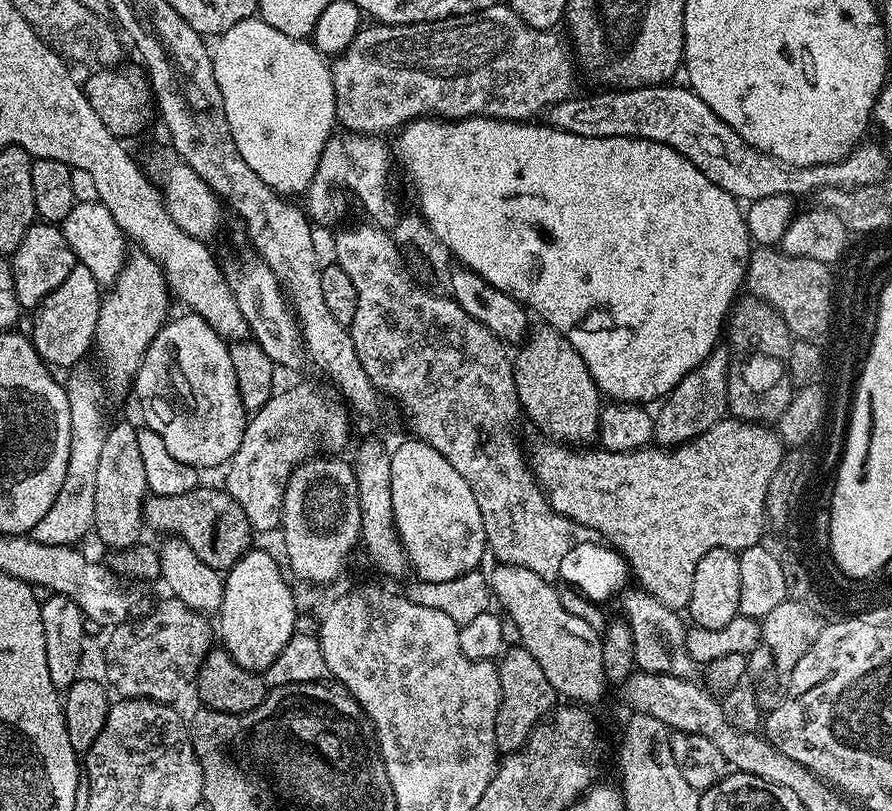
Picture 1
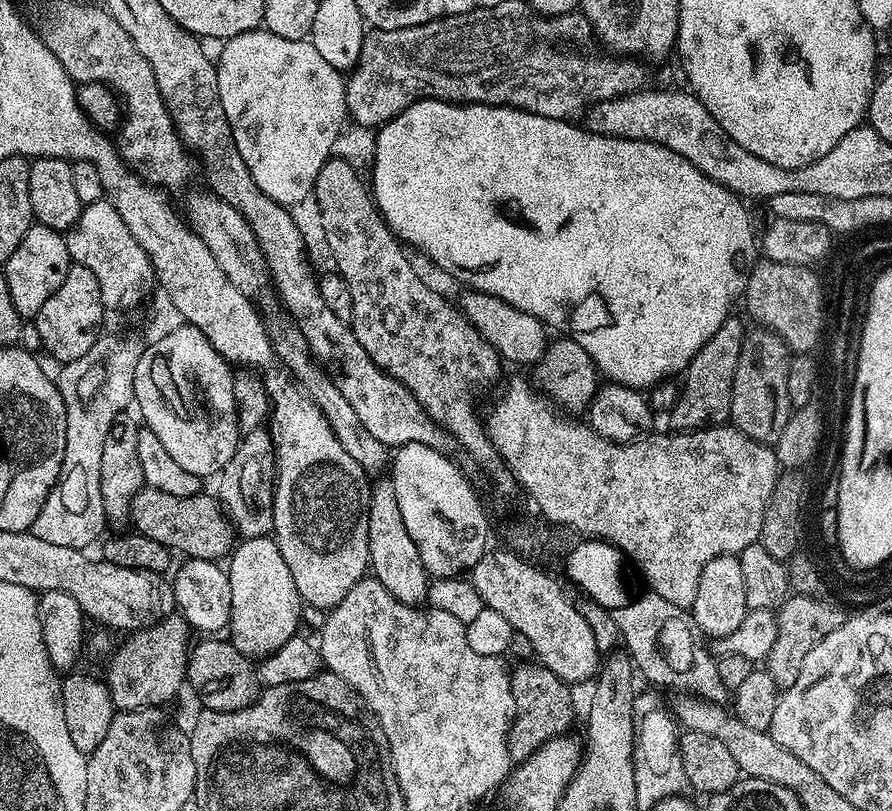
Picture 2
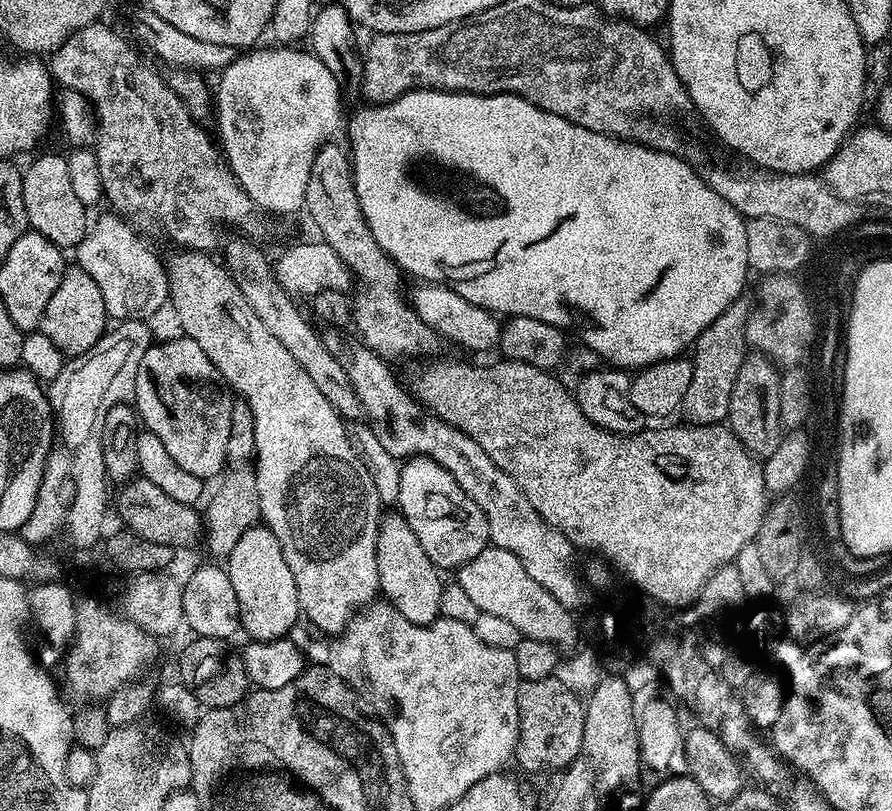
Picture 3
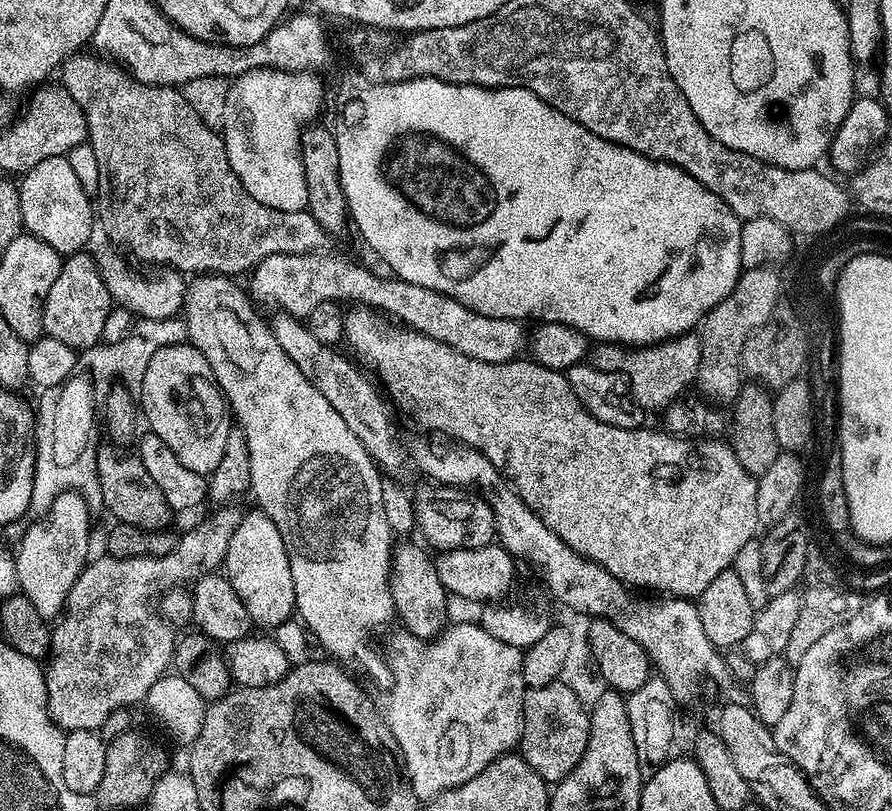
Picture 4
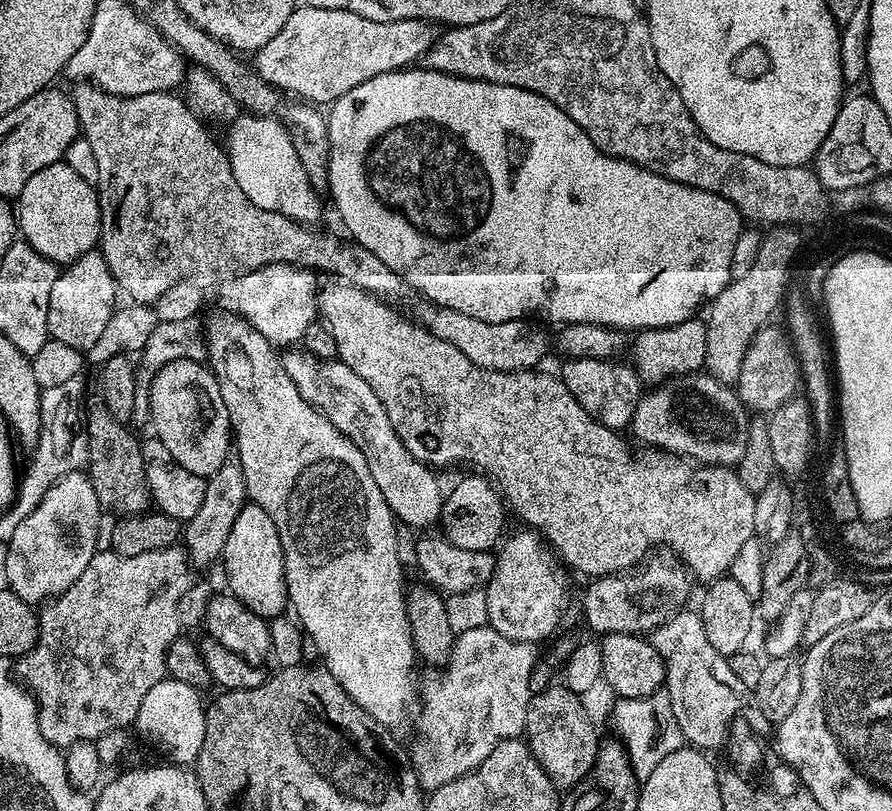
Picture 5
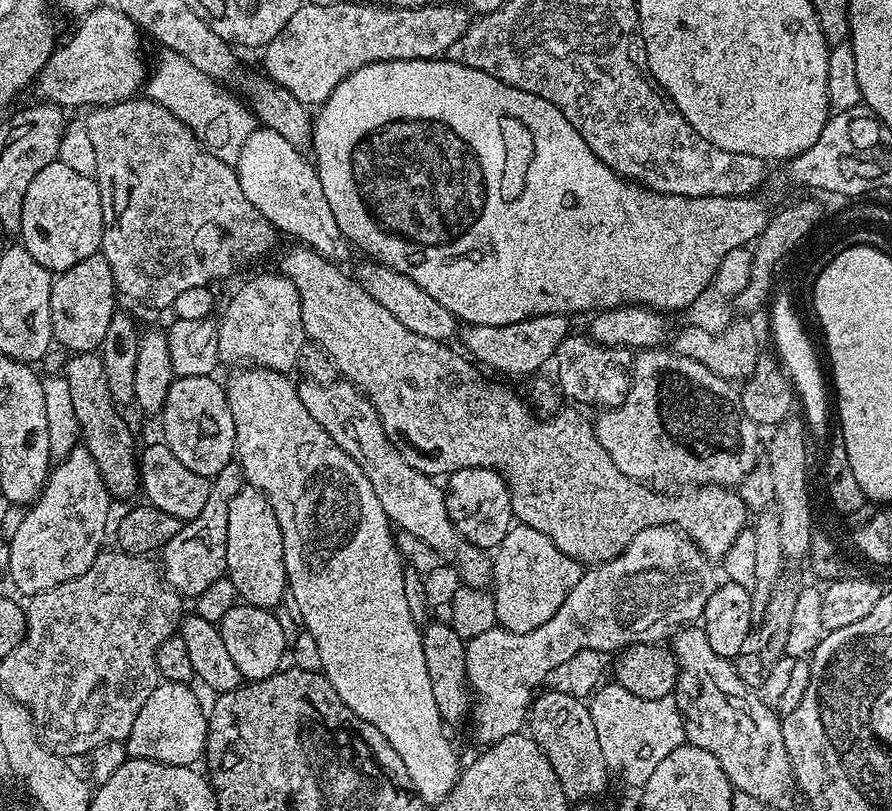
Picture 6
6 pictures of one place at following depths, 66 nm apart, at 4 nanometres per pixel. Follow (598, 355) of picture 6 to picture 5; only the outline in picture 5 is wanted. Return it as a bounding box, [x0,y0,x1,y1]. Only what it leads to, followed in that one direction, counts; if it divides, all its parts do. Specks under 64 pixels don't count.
[558,358,642,430]

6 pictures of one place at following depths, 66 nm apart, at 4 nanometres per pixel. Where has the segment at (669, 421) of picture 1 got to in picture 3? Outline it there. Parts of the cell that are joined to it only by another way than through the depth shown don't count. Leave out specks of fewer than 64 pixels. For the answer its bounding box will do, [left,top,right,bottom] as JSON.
[682,298,750,424]

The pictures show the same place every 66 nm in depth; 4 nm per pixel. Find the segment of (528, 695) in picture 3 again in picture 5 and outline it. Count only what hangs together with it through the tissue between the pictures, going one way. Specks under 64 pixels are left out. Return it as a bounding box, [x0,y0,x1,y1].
[523,686,598,790]

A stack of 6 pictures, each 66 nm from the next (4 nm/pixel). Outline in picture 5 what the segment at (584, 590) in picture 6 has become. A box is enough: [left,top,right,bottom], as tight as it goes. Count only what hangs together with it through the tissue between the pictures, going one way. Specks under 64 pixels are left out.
[410,550,694,790]

